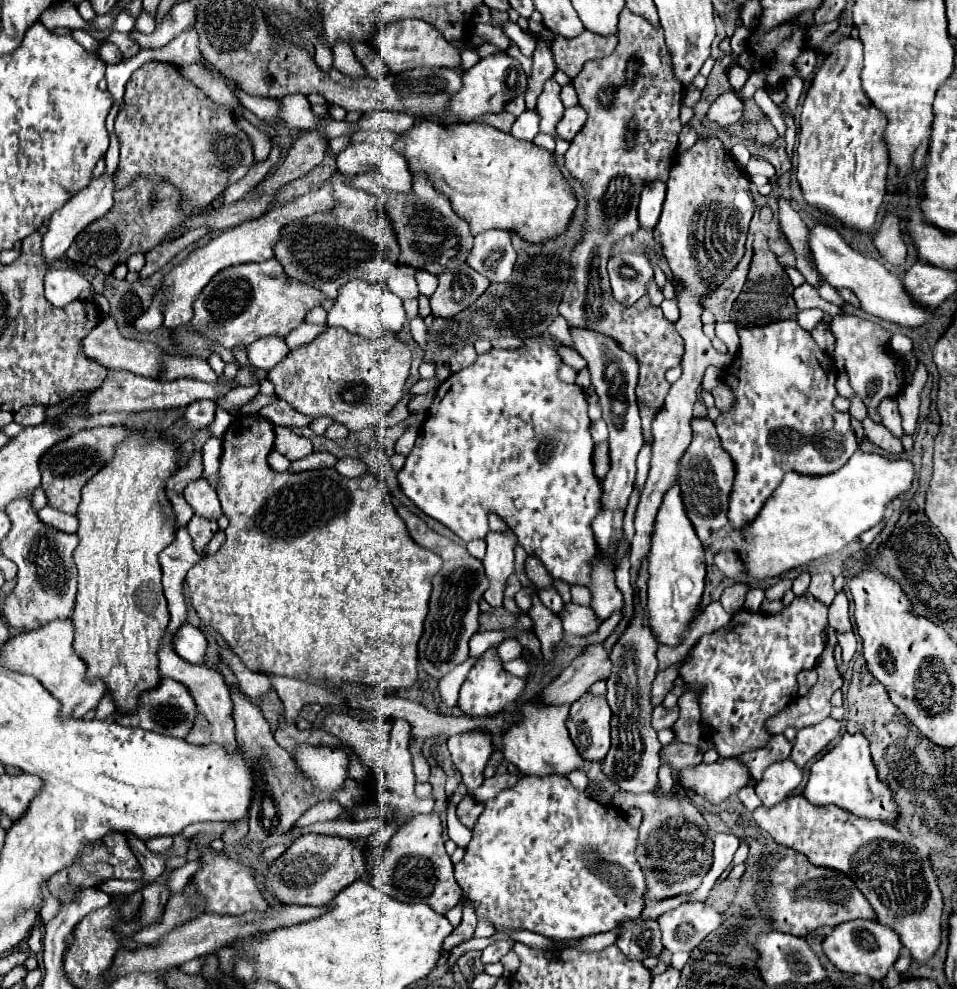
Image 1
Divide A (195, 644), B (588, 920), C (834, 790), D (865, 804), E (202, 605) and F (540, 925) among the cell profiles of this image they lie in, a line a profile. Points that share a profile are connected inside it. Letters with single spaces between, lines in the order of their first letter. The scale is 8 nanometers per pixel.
A
B F
C D
E

